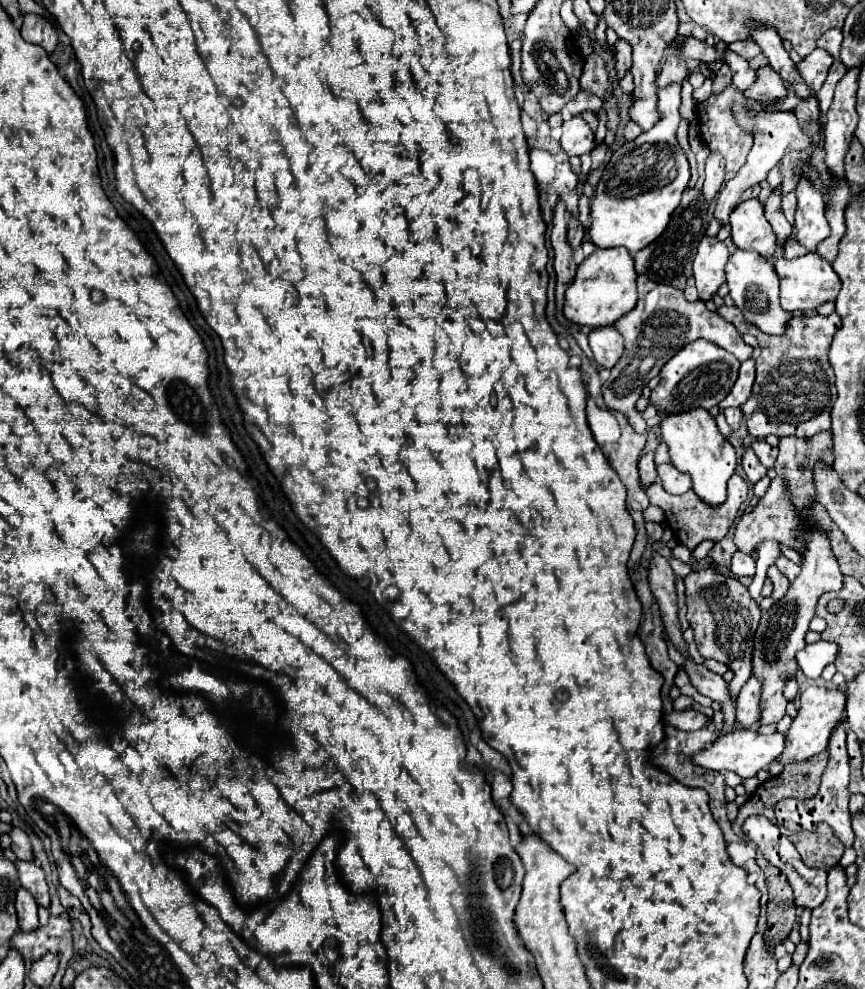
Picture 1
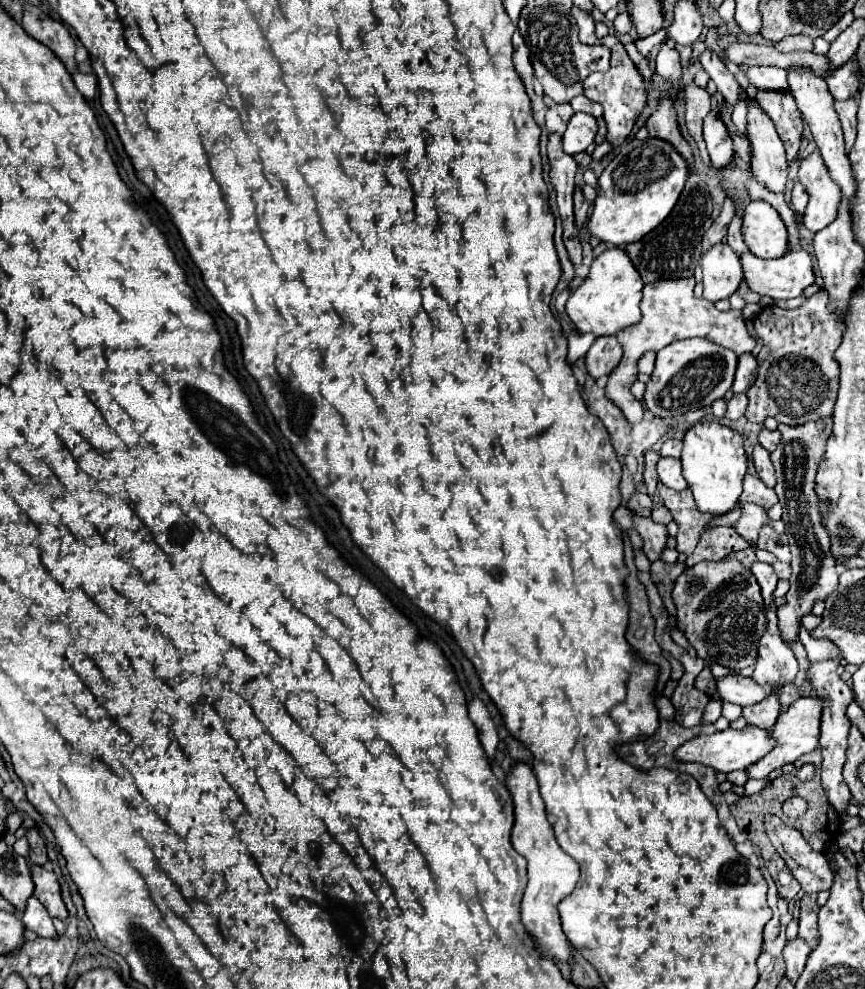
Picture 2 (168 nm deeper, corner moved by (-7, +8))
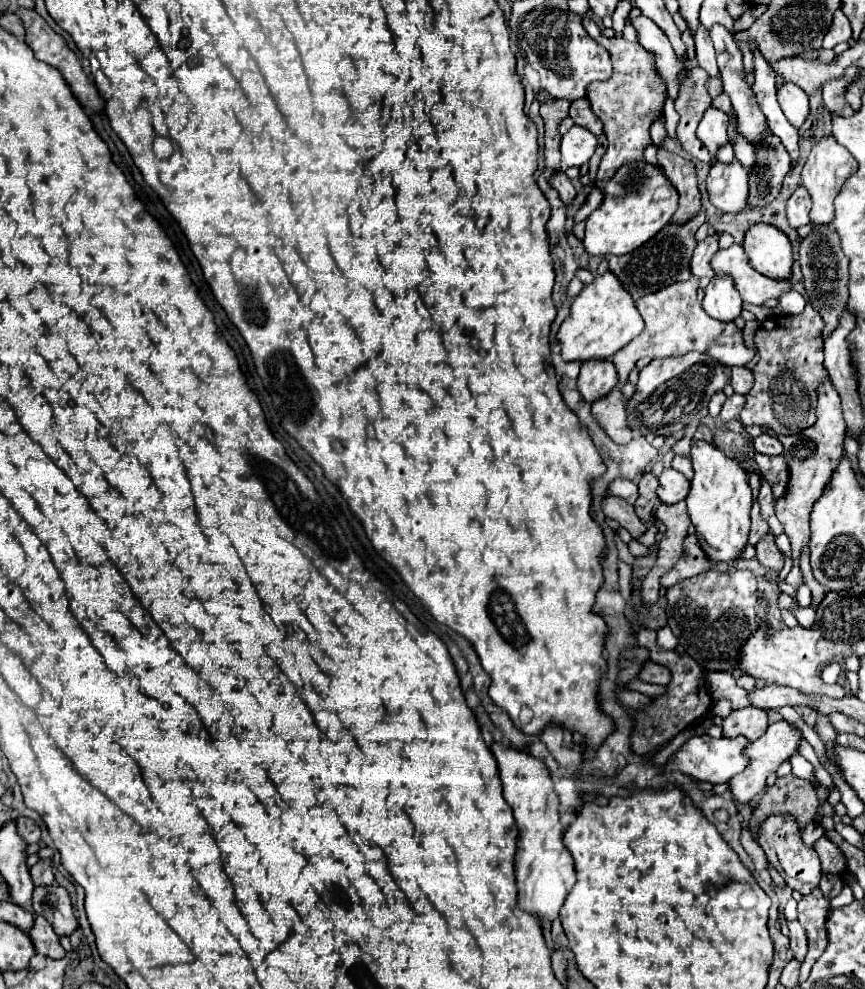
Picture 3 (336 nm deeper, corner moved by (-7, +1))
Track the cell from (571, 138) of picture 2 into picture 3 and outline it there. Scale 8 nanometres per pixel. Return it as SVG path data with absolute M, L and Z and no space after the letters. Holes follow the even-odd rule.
M572 126L564 136L562 136L562 144L560 144L560 152L562 152L562 166L582 166L584 162L590 160L590 156L596 150L596 136L582 128L582 126Z

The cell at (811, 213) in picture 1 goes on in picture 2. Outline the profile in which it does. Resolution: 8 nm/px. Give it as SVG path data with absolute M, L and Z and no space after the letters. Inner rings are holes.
M812 151L798 171L798 181L806 187L810 201L804 213L804 227L818 233L822 227L836 219L840 205L840 187L828 175L828 169L818 151Z

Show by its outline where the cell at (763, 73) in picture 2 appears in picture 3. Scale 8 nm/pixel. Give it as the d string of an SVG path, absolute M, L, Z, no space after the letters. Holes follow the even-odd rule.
M782 84L778 88L778 104L792 126L800 126L808 116L808 96L796 84Z

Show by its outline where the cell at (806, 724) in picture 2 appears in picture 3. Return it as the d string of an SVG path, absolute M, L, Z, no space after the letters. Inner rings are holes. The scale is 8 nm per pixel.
M778 720L778 722L770 724L770 728L766 730L764 736L760 736L756 742L750 742L750 744L748 744L746 754L748 754L748 758L750 758L750 764L746 766L746 770L740 772L740 774L736 774L736 778L732 778L732 780L728 782L734 798L740 800L740 802L750 802L754 796L762 794L762 792L764 792L766 778L768 778L770 774L774 774L782 762L786 762L786 760L790 760L794 754L798 754L800 740L802 740L802 730L796 728L794 724L790 724L790 722L786 722L786 720Z

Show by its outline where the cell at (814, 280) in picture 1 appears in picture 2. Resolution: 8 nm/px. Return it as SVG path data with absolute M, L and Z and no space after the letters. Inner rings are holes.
M802 249L788 251L780 259L758 259L752 253L744 253L744 255L740 255L740 261L742 261L742 269L744 269L744 279L750 287L750 291L754 291L762 297L766 295L772 299L792 299L792 297L802 295L802 291L814 283L810 255Z

